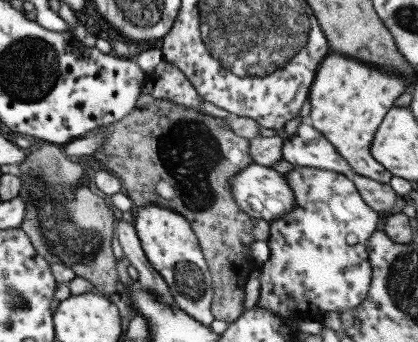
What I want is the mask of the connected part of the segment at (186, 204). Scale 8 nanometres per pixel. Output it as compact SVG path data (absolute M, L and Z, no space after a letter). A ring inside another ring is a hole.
M146 90L141 92L135 102L135 107L129 111L129 114L85 136L91 134L104 134L102 143L90 154L91 158L96 159L103 168L107 168L109 172L116 175L123 192L132 202L134 210L141 208L143 204L156 204L180 214L190 224L208 271L211 273L212 282L219 282L219 284L213 284L213 294L217 294L223 302L209 304L212 318L228 324L237 320L242 314L241 301L243 301L244 283L248 273L255 267L254 262L248 256L250 244L255 240L251 233L252 218L237 206L231 196L230 180L241 172L242 168L252 163L248 140L236 135L224 118L177 106L167 100L152 98ZM159 180L165 180L173 188L175 194L173 198L167 200L157 194L155 184Z

